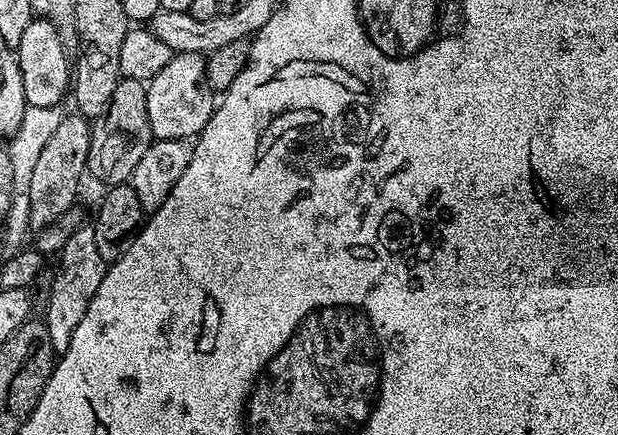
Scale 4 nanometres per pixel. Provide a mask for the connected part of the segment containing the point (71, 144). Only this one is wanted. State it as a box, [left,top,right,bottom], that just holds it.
[29,113,91,231]

